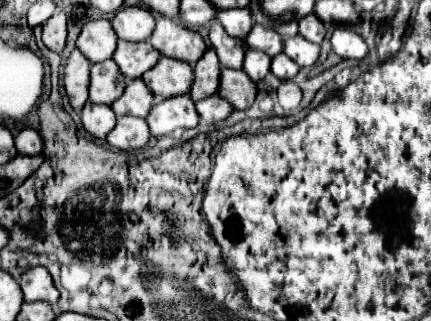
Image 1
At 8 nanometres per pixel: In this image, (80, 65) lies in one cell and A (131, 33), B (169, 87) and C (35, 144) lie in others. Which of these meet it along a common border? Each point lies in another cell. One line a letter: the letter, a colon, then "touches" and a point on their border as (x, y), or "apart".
A: apart
B: apart
C: apart

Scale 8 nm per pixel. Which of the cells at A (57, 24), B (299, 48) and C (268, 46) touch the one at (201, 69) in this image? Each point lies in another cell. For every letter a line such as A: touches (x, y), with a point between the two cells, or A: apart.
A: apart
B: apart
C: apart

